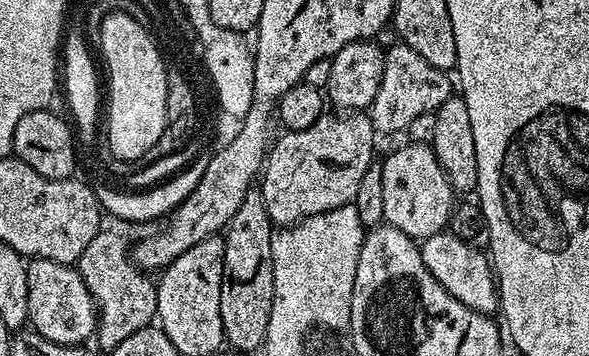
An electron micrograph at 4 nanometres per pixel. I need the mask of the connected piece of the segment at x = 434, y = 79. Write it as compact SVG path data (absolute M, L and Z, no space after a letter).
M399 41L396 42L396 47L386 48L381 89L377 89L377 97L371 103L369 118L376 132L399 131L403 133L406 132L409 124L417 121L417 117L438 111L439 106L451 94L453 94L452 76L448 72L429 65L429 61L425 61L425 57L417 53L417 49Z

